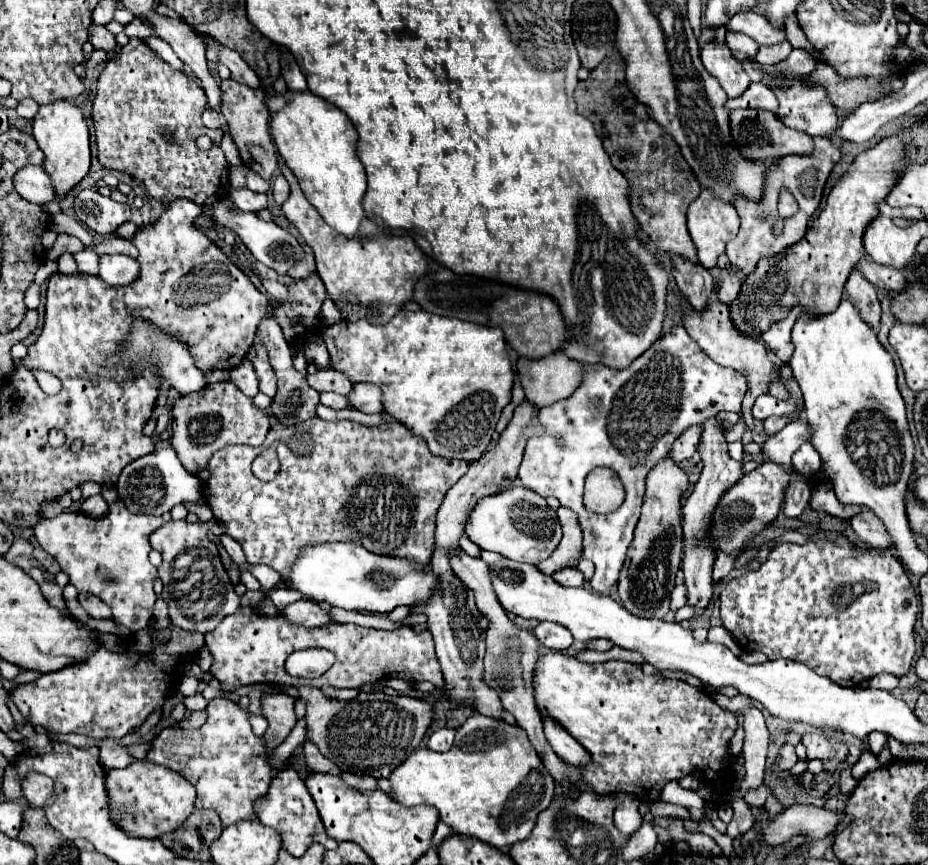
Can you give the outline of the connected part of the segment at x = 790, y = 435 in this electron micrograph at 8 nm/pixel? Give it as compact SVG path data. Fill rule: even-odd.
M799 418L789 422L779 434L773 434L765 440L765 444L761 446L761 452L771 460L777 462L779 466L783 466L787 472L793 472L793 464L791 464L791 456L799 450L799 446L803 442L809 440L809 424Z

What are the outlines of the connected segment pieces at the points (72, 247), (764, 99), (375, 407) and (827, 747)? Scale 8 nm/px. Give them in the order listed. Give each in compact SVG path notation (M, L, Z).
M59 234L57 240L55 240L55 244L47 250L47 258L49 260L57 260L65 252L75 254L75 252L81 252L81 250L85 250L85 246L83 246L83 242L79 238L69 236L69 234Z
M765 82L759 84L749 84L749 88L745 90L745 94L727 100L725 104L729 110L737 110L737 108L757 108L757 110L769 110L775 112L777 110L777 98L773 94L773 90L769 86L765 86Z
M353 384L353 390L347 396L349 406L365 414L381 414L381 390L375 384Z
M805 734L803 744L809 760L823 760L823 772L835 772L849 756L845 742L829 738L825 734Z

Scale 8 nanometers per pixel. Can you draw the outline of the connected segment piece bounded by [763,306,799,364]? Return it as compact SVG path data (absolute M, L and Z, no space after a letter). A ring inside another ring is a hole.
M795 306L785 320L773 324L773 326L763 334L763 342L767 344L767 348L769 348L783 364L787 364L789 358L793 356L791 330L793 330L793 324L795 324L797 316L799 316L799 308Z

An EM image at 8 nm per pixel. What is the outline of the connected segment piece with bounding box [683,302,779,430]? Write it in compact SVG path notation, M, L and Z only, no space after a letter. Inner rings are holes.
M713 302L709 306L705 306L705 310L693 310L693 308L685 308L683 312L683 326L689 332L689 336L693 336L693 340L701 346L701 350L715 360L717 364L725 366L725 368L733 368L737 372L741 372L747 378L749 390L747 396L744 397L742 402L742 413L745 424L749 430L754 428L754 417L752 415L752 406L765 392L769 392L769 384L775 378L775 372L779 374L779 366L769 358L767 348L761 340L753 340L747 338L743 334L739 334L729 318L729 306L723 302Z

